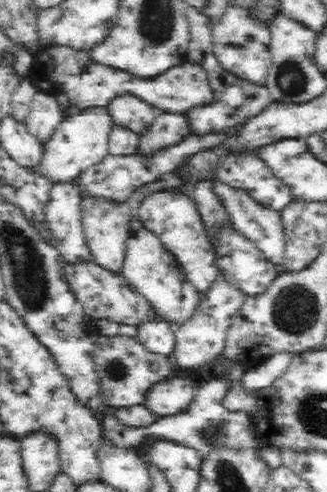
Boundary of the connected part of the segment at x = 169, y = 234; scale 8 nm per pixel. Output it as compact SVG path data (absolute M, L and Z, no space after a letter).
M167 189L151 192L140 201L137 210L137 219L142 222L145 229L158 237L167 251L174 255L187 280L199 292L207 292L217 280L219 271L215 265L214 249L211 247L199 210L191 196Z

